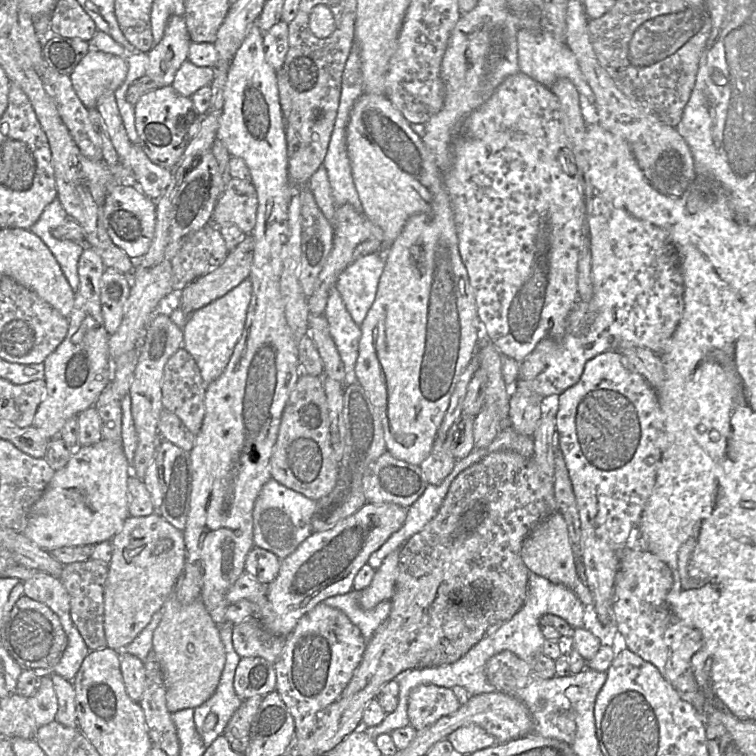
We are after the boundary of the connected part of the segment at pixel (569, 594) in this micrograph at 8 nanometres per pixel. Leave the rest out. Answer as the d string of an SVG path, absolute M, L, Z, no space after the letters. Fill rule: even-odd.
M530 571L524 604L508 622L501 625L491 634L487 634L462 658L454 663L437 667L412 668L398 674L394 679L399 684L397 708L392 713L387 714L379 725L361 728L363 728L370 738L376 739L381 734L390 734L395 729L407 726L409 724L407 714L409 694L414 687L421 684L434 684L446 688L459 685L464 687L470 696L497 691L487 680L485 674L487 661L494 655L509 650L526 662L531 662L542 652L543 645L546 641L540 625L540 619L545 614L557 615L565 619L573 628L584 627L585 606L577 595L566 586L553 583Z

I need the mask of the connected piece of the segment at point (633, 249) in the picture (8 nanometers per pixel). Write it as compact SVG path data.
M595 195L591 198L590 205L588 206L588 232L591 246L591 274L593 282L592 298L588 301L579 299L576 302L568 316L565 333L562 338L558 340L551 338L542 339L536 345L534 350L522 362L520 362L519 365L518 379L528 380L531 388L542 397L552 394L559 395L567 388L576 384L583 373L586 363L603 352L631 347L644 347L652 350L656 354L662 353L683 315L684 282L681 269L679 267L679 257L674 244L665 230L651 222L636 218L626 210L616 207L613 203L602 196Z

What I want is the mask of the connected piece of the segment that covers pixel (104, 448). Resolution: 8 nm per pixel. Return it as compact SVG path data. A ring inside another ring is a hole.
M101 439L90 446L78 446L68 463L55 471L44 493L31 508L23 534L47 552L65 546L94 546L111 540L130 516L129 475L122 444Z

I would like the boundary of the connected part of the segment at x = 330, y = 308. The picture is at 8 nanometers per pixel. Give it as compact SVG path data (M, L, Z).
M332 287L329 291L323 316L327 319L330 335L340 354L345 377L343 385L357 383L355 364L358 357L358 344L361 337L357 325L347 311L340 293Z

